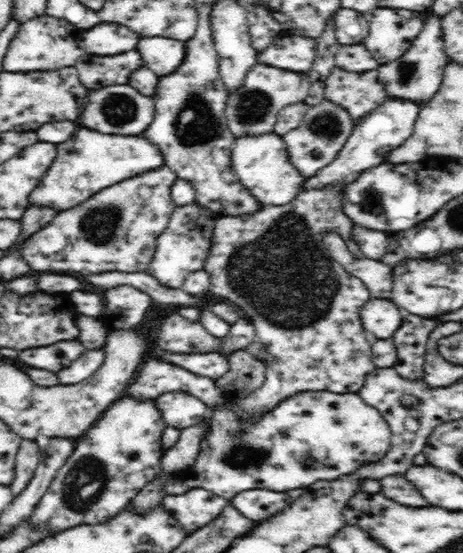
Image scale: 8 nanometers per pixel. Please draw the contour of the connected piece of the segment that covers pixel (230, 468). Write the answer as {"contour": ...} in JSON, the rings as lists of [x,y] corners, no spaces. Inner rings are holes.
{"contour":[[[328,390],[323,391],[306,391],[301,393],[293,394],[291,397],[285,398],[282,402],[279,402],[272,410],[267,413],[262,413],[258,415],[253,421],[246,423],[246,421],[240,421],[240,417],[236,417],[236,402],[228,398],[222,405],[216,405],[211,408],[211,414],[209,415],[209,427],[207,431],[203,434],[200,441],[200,450],[198,456],[196,457],[196,462],[194,462],[192,467],[186,468],[179,472],[175,476],[174,481],[170,481],[168,484],[163,486],[163,493],[166,495],[179,495],[192,490],[193,488],[204,488],[214,492],[214,494],[220,494],[221,497],[231,500],[236,494],[242,492],[242,490],[252,490],[252,489],[266,489],[272,490],[274,492],[284,492],[284,490],[294,490],[294,488],[302,488],[302,486],[310,486],[314,482],[318,481],[330,481],[336,480],[339,477],[344,477],[347,474],[352,474],[360,468],[370,464],[370,462],[378,462],[386,456],[388,449],[390,448],[390,438],[392,438],[392,433],[390,432],[390,427],[384,418],[384,415],[380,413],[376,407],[368,405],[366,401],[358,393],[352,394],[336,394]],[[306,458],[312,460],[314,466],[307,467],[304,463]]]}

